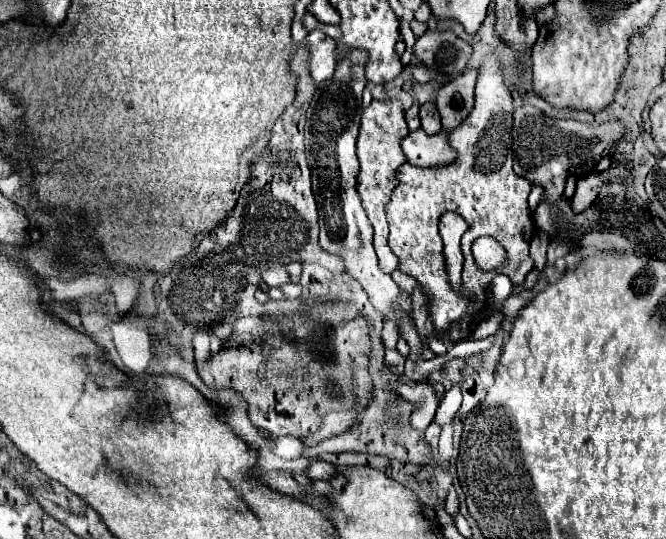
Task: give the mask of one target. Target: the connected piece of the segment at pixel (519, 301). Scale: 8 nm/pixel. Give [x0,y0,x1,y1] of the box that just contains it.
[501,294,532,319]

